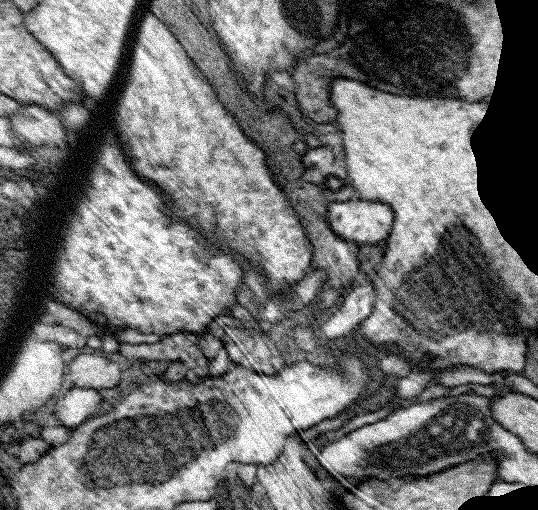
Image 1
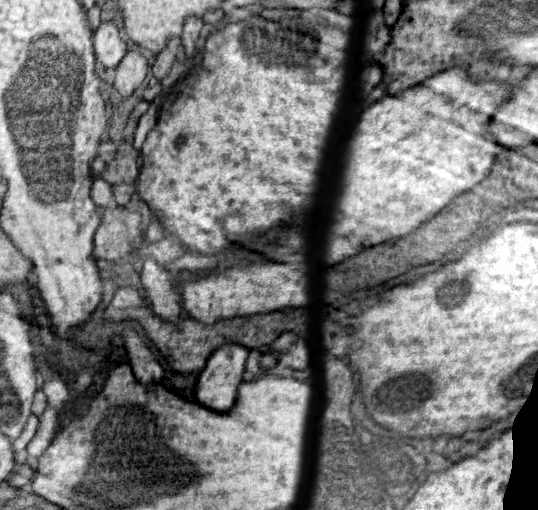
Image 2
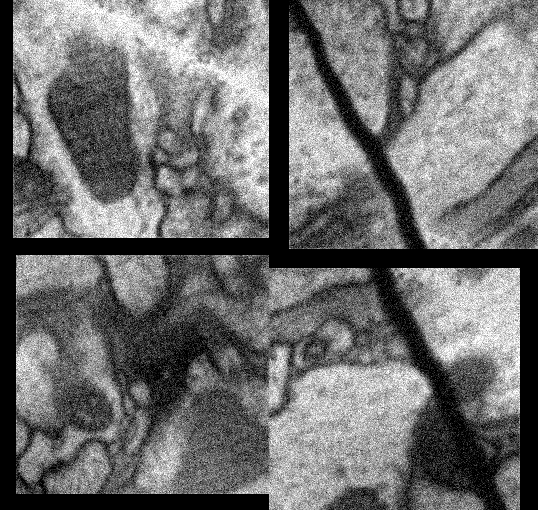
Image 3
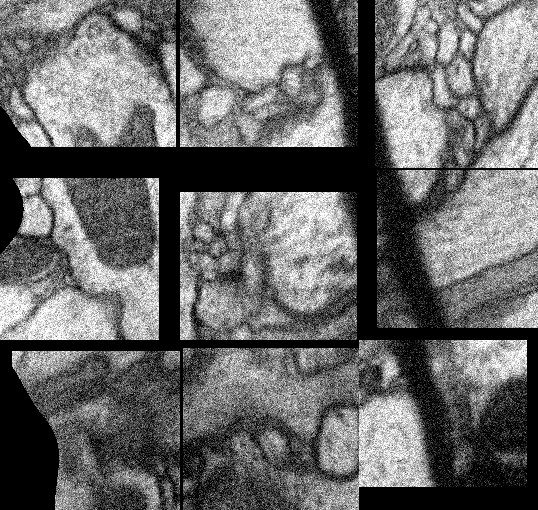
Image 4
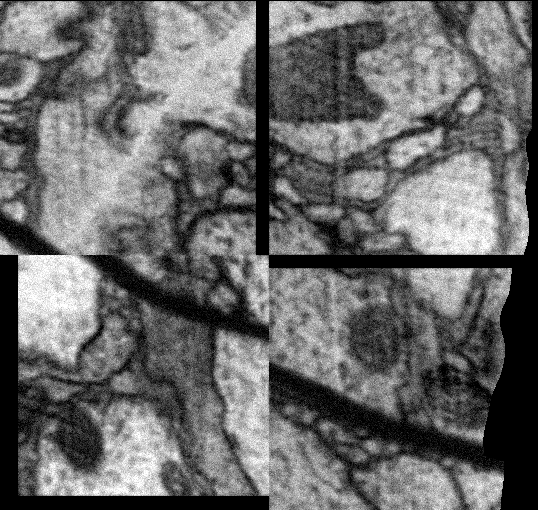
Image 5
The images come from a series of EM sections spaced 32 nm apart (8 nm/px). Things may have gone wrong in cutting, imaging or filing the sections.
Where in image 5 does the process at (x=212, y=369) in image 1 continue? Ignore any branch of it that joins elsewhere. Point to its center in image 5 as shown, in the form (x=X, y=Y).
(x=238, y=152)

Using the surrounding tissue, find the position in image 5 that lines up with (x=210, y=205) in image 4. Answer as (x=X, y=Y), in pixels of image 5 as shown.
(x=304, y=173)

